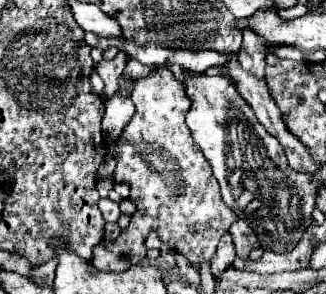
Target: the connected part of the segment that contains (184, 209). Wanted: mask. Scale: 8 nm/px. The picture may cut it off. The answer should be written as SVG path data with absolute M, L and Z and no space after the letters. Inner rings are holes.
M157 67L153 75L139 79L133 89L133 103L137 107L133 115L133 129L125 129L121 143L115 151L115 181L127 181L131 185L131 201L137 211L131 215L131 223L115 241L103 241L93 251L91 263L101 271L123 271L129 265L139 264L146 256L145 237L153 229L163 243L175 253L183 255L195 269L199 263L211 261L219 239L229 231L237 215L227 207L219 193L219 183L211 173L211 167L197 143L191 139L191 131L185 123L185 115L191 103L185 95L185 85L169 69ZM129 253L129 261L121 261L121 255Z

